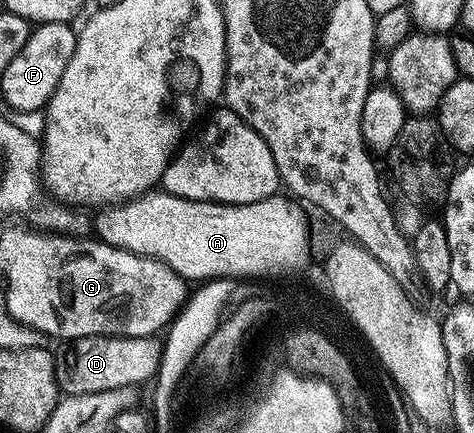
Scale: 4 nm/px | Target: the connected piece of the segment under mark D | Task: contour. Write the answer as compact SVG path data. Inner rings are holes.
M86 336L55 356L55 381L63 396L97 394L110 388L130 389L131 384L154 381L164 345L155 336Z

